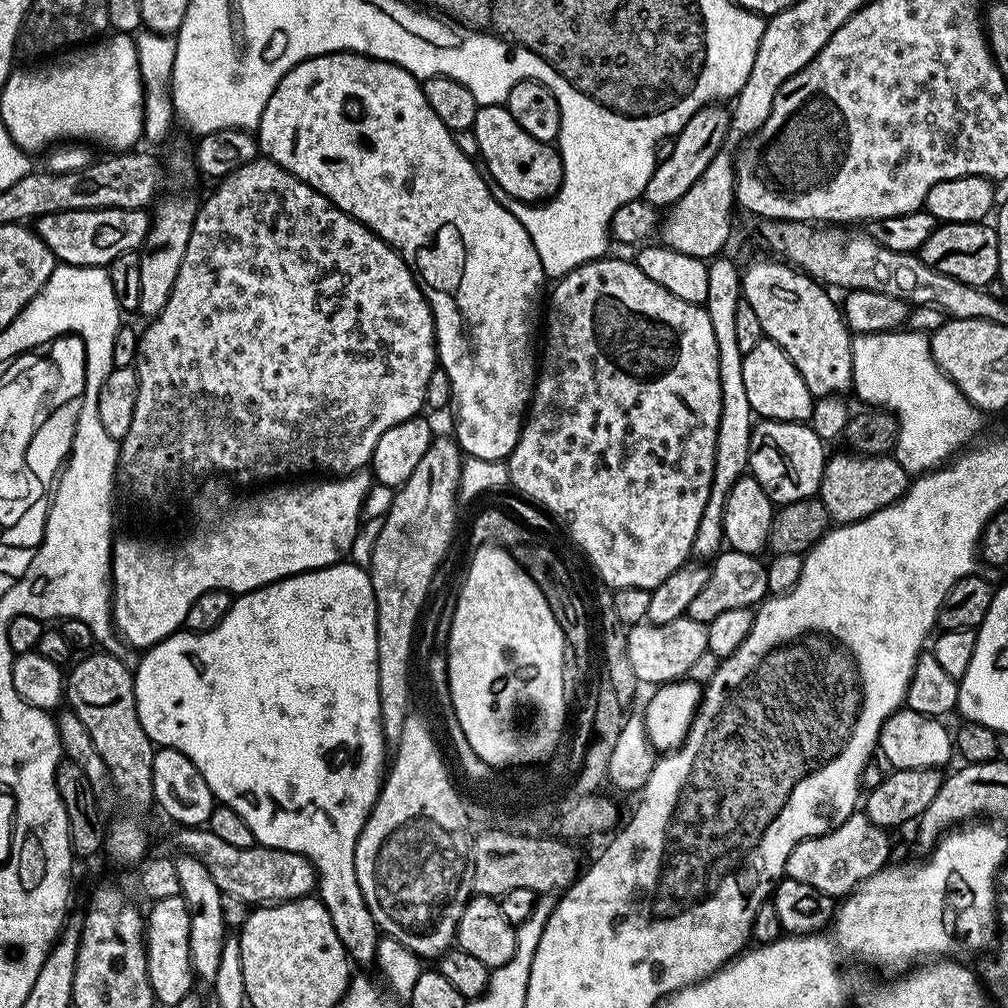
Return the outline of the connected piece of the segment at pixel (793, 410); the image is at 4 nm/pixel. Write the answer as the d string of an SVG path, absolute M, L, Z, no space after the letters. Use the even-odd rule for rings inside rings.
M760 339L758 346L754 346L754 350L750 350L750 354L744 356L742 379L746 386L746 398L750 398L750 406L757 417L766 420L785 420L791 424L810 420L814 398L810 390L806 390L806 382L802 382L802 374L798 374L794 362L790 362L788 355L772 340Z

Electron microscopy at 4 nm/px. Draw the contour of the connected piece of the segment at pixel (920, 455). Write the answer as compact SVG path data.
M897 330L853 335L852 388L865 400L865 405L886 408L898 417L900 433L896 439L894 459L910 474L923 474L949 463L961 449L977 439L976 431L986 419L985 413L970 403L954 381L936 364L929 337L922 332Z

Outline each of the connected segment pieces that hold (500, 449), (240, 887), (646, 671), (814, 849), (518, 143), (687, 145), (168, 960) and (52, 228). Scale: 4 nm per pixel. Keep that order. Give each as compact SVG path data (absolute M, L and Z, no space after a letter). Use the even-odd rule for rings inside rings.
M327 52L324 56L311 56L309 60L304 60L290 69L278 82L274 94L270 94L270 102L266 102L266 110L262 110L260 115L258 143L261 153L267 159L282 166L312 188L318 189L334 206L341 208L346 215L353 216L358 223L365 224L375 236L379 236L391 248L395 248L408 263L416 277L416 283L420 285L422 294L428 300L432 321L436 324L438 364L446 370L450 378L452 404L454 409L456 408L454 439L460 445L460 451L465 457L474 460L507 461L514 446L518 446L520 429L524 426L526 413L532 402L532 393L536 390L538 375L536 327L539 324L541 327L542 324L540 295L544 292L543 284L546 283L546 277L542 270L542 262L538 258L538 250L534 250L534 242L530 242L530 234L526 234L522 222L518 222L518 218L510 214L507 203L499 204L496 201L497 193L490 187L477 161L462 154L455 145L453 132L444 125L442 118L438 118L438 114L434 114L434 110L430 110L430 102L426 102L421 81L405 68L391 64L389 60L374 60L363 54Z
M184 826L179 831L176 836L179 851L198 858L210 870L210 878L214 878L225 897L245 900L248 906L267 906L311 896L317 887L316 867L302 854L263 846L230 846L230 842L218 838L207 826Z
M687 614L665 625L634 624L627 631L631 669L644 686L670 684L687 677L694 662L708 652L708 625L691 620Z
M853 814L842 822L842 826L798 842L786 858L784 876L789 880L806 882L806 886L814 886L814 890L822 890L822 894L827 896L843 898L889 863L888 836L889 833L870 822L868 816Z
M486 104L477 107L474 131L480 147L478 156L482 164L484 159L483 167L487 175L491 177L494 184L496 179L495 187L501 193L504 191L506 195L512 196L508 198L516 202L543 202L560 191L560 185L564 183L564 163L560 161L559 151L552 144L543 144L538 142L538 138L530 138L530 134L526 134L526 130L522 130L522 126L514 122L514 118L504 104Z
M713 102L706 108L700 108L682 126L682 130L677 132L671 141L672 153L668 157L661 159L656 168L652 171L650 182L646 182L643 199L649 200L658 210L667 210L702 178L702 170L714 162L714 158L725 147L724 139L727 141L730 136L730 112L727 107Z
M164 897L155 901L146 912L146 947L148 973L153 997L168 1006L191 997L194 973L190 958L190 910L186 910L184 897Z
M99 208L98 210L66 210L51 212L34 221L34 231L46 242L46 246L62 264L103 268L127 252L137 251L148 237L150 216L145 209L122 210Z

